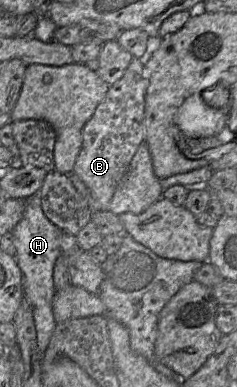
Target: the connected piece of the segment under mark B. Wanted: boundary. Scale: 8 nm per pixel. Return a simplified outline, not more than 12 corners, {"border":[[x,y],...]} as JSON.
{"border":[[133,58],[82,133],[72,173],[109,210],[145,141],[148,86]]}

